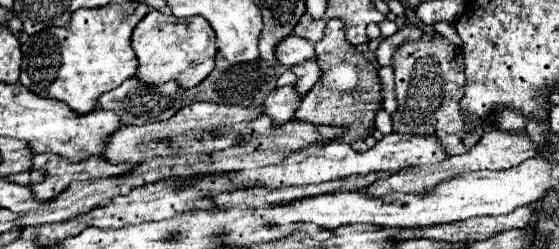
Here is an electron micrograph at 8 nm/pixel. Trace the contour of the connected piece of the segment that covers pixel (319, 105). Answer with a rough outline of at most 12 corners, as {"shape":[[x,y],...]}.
{"shape":[[327,22],[315,54],[323,76],[295,118],[375,132],[379,70]]}

